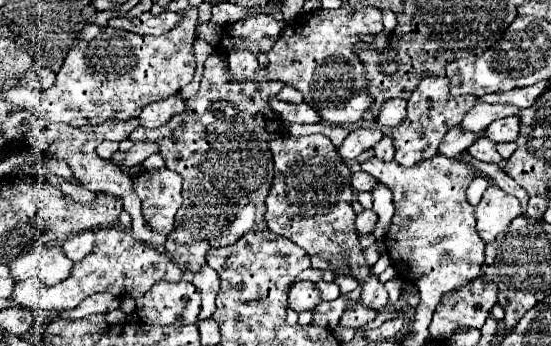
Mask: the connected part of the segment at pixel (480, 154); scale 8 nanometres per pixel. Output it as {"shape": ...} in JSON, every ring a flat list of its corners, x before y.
{"shape":[[481,137,477,143,469,147,469,155,477,161,501,161,501,155,495,149,495,143,487,137]]}

